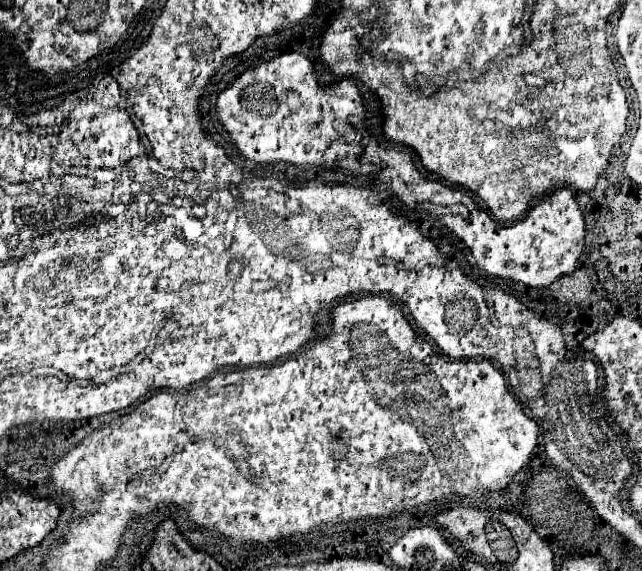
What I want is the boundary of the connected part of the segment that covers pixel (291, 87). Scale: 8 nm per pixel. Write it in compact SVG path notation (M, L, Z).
M282 54L270 60L256 60L252 68L244 70L236 80L218 94L216 118L224 132L234 140L234 146L256 164L286 162L292 166L308 166L320 162L326 168L326 146L332 138L344 136L348 142L361 141L362 136L344 117L367 114L364 99L352 80L342 80L338 86L320 86L312 62L304 54Z

